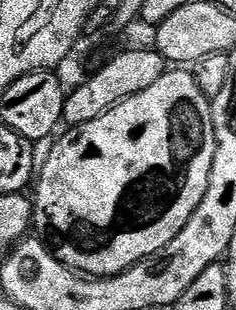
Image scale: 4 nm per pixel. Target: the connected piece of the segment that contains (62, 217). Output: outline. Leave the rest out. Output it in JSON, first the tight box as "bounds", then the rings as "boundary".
{"bounds":[31,68,217,277],"boundary":[[[170,68],[156,83],[151,83],[151,87],[147,87],[147,91],[139,91],[139,95],[131,95],[127,99],[123,99],[115,107],[111,107],[106,113],[99,115],[99,119],[91,119],[91,123],[83,123],[76,131],[65,132],[69,133],[63,134],[64,132],[62,132],[56,138],[57,146],[50,151],[45,166],[42,169],[40,166],[39,180],[36,182],[36,185],[38,184],[37,194],[32,194],[31,197],[32,228],[45,233],[41,235],[63,264],[90,277],[114,277],[127,271],[135,263],[147,259],[147,255],[155,255],[155,251],[167,247],[167,243],[171,243],[171,239],[175,239],[175,235],[179,235],[179,231],[183,231],[183,227],[187,227],[187,219],[191,219],[191,215],[195,215],[195,207],[199,207],[199,203],[207,191],[217,146],[211,98],[203,93],[188,68]]]}

